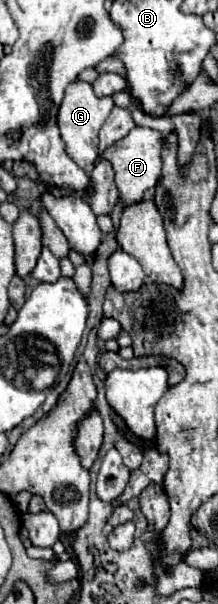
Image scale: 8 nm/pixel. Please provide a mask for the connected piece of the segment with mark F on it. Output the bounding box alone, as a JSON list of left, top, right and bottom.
[102,127,164,205]

